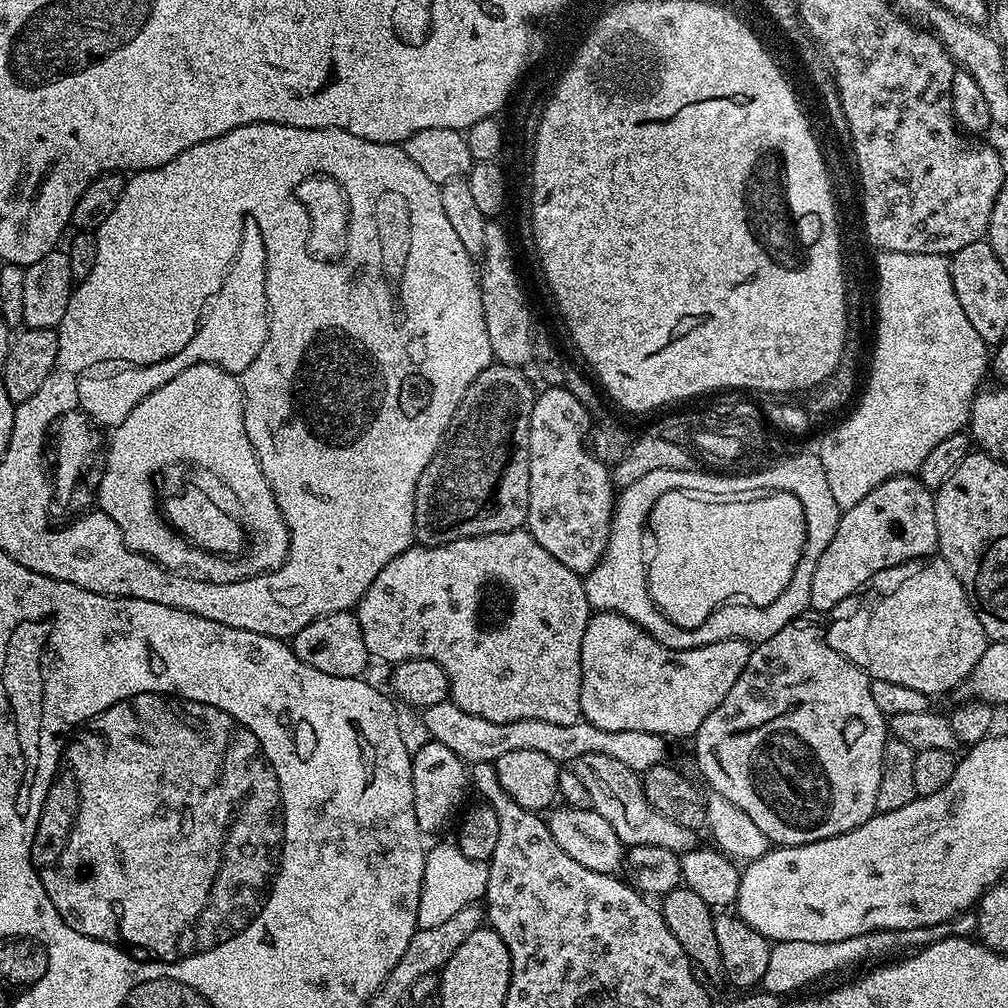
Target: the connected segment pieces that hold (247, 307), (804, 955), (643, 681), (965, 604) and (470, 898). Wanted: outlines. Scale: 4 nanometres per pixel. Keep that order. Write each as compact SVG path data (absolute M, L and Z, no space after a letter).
M248 218L243 221L240 229L238 254L232 259L232 265L229 266L228 273L224 275L220 289L212 297L200 321L200 326L196 329L194 338L190 338L190 342L186 342L186 346L182 346L182 350L178 350L178 354L166 357L164 361L154 362L152 365L112 366L107 369L109 372L102 372L106 370L101 370L99 367L84 370L77 378L79 411L87 414L93 424L111 430L120 425L122 418L126 418L126 414L130 414L130 410L134 410L134 406L138 406L138 402L142 402L142 398L146 398L146 394L154 394L154 390L158 390L158 386L166 386L166 382L170 382L170 378L174 378L174 374L182 374L182 370L186 370L190 366L213 364L227 372L243 374L246 366L250 366L250 362L254 362L254 358L258 358L258 350L262 350L262 346L266 342L269 309L267 280L265 279L265 248L259 234L258 224Z
M969 910L967 912L962 912L960 915L956 916L953 920L947 920L946 922L942 922L941 924L935 924L933 928L915 928L914 930L902 930L901 932L882 932L882 931L874 931L867 932L866 934L862 934L861 936L855 936L854 938L846 938L842 942L775 942L772 944L772 949L770 950L770 963L766 966L766 974L764 975L764 983L762 985L763 991L769 992L770 994L774 994L778 998L784 998L784 996L791 997L793 994L791 992L796 992L799 988L804 988L807 984L812 984L815 980L820 980L823 976L832 976L835 972L840 972L843 968L848 968L851 964L860 964L863 960L872 960L875 956L884 956L887 952L896 952L899 948L908 948L910 950L919 949L921 946L925 944L933 944L934 942L938 942L939 940L945 940L946 938L954 938L955 936L967 936L971 937L973 933L976 932L976 914L975 911Z
M593 611L586 634L582 634L582 690L580 714L585 721L602 730L646 730L646 734L695 737L702 722L730 694L730 686L738 682L738 674L746 670L753 645L746 640L723 640L710 646L690 650L670 650L664 640L656 640L630 618L617 612Z
M932 558L927 562L921 563L917 568L920 569L917 572L910 573L893 592L888 592L885 596L878 597L877 600L868 600L865 604L856 604L858 602L856 596L847 596L835 608L834 615L831 617L833 620L829 619L827 621L826 631L828 633L828 644L834 646L834 650L838 650L838 654L842 654L847 660L858 665L872 680L898 682L898 686L910 686L910 690L918 690L930 698L936 698L936 696L942 695L943 692L954 691L959 684L961 687L967 681L968 675L974 670L974 666L978 666L978 658L982 658L982 654L988 649L990 641L986 630L982 630L982 622L978 622L978 614L974 610L974 606L962 586L962 582L958 578L958 574L954 574L952 567L942 559Z
M455 843L436 844L427 849L424 857L424 877L422 878L422 894L418 902L417 925L422 928L439 926L449 918L454 918L458 910L468 904L484 900L484 891L488 885L488 865L483 860L466 858Z

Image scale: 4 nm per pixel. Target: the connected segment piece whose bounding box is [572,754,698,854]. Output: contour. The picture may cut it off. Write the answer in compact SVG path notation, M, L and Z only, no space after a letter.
M584 754L573 762L572 770L589 791L592 808L614 826L614 834L618 834L626 846L660 846L677 854L692 852L698 847L698 832L679 825L652 806L644 793L641 773L630 770L630 766L605 754Z

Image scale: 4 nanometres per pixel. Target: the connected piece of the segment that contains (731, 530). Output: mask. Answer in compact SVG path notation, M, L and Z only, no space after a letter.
M769 491L767 494L753 496L756 496L753 500L699 500L699 495L691 492L671 492L662 494L662 498L658 498L650 521L650 536L651 539L652 536L656 539L656 553L653 556L651 553L646 564L648 589L650 598L670 623L683 628L696 628L702 622L706 622L706 618L710 618L710 614L720 605L735 601L737 598L743 598L749 604L757 604L759 608L770 606L770 602L774 602L774 598L778 598L778 594L782 594L782 590L790 586L790 578L794 578L794 566L798 566L798 558L802 558L802 550L806 542L806 522L802 502L798 502L798 498L794 498L794 494L789 492Z

